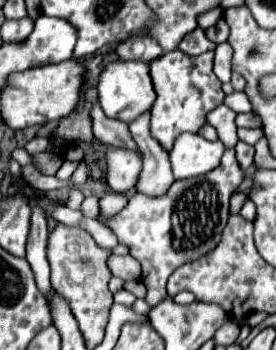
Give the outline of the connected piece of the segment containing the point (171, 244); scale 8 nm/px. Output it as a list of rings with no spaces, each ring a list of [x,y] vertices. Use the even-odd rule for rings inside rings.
[[[227,147],[221,165],[211,173],[173,181],[169,191],[161,197],[133,193],[129,203],[117,215],[103,219],[103,225],[109,227],[117,235],[119,243],[129,247],[129,255],[141,263],[141,275],[147,287],[145,301],[151,309],[167,297],[167,279],[179,265],[195,261],[217,247],[221,231],[229,219],[229,197],[243,177],[245,173],[239,167],[235,149]]]

